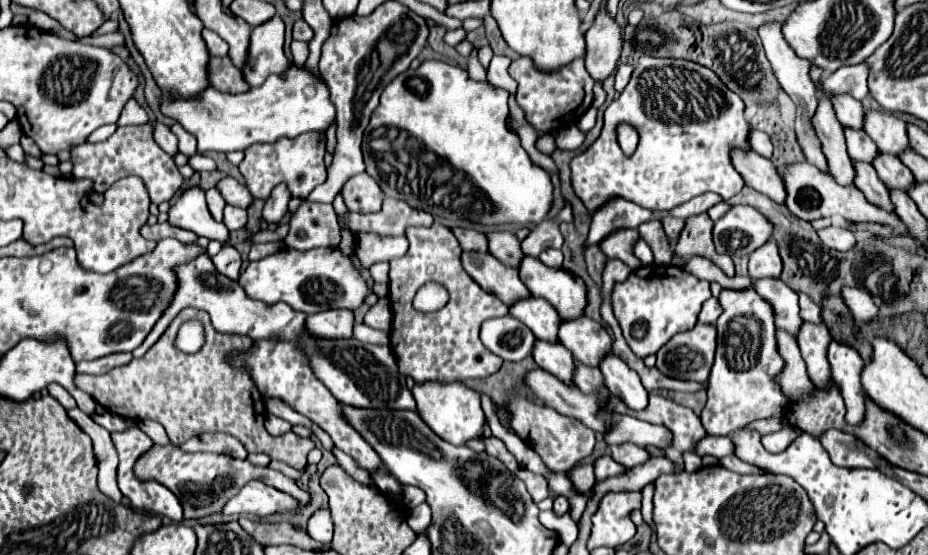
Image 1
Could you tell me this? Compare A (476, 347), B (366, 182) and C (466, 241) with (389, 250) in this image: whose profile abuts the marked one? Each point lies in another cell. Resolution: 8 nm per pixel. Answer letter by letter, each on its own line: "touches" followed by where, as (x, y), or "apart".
A: touches (406, 250)
B: apart
C: apart

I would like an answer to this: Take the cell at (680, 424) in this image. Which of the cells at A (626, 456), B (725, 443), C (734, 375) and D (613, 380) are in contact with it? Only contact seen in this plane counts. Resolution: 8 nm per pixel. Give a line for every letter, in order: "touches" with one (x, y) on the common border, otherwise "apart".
A: touches (646, 451)
B: touches (698, 441)
C: touches (702, 425)
D: touches (626, 403)

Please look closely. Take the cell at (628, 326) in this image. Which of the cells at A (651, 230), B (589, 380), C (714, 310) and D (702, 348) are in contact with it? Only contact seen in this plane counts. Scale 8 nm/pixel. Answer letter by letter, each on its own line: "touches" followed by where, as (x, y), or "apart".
A: touches (663, 265)
B: apart
C: touches (701, 308)
D: touches (675, 335)

